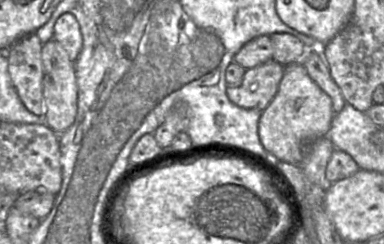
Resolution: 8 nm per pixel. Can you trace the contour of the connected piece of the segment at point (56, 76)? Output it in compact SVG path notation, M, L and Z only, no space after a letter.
M51 39L42 46L42 63L44 123L56 134L61 134L73 124L77 113L78 87L75 62L55 39Z

